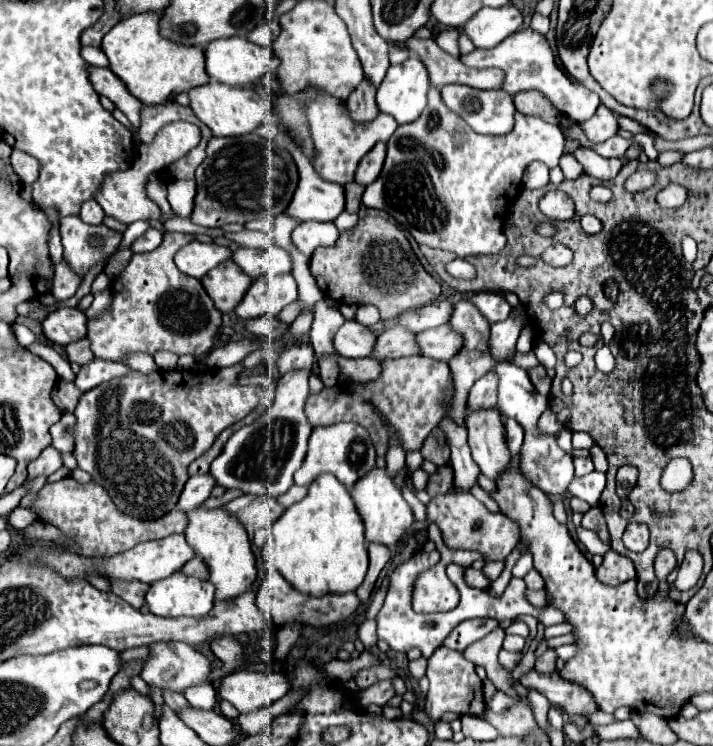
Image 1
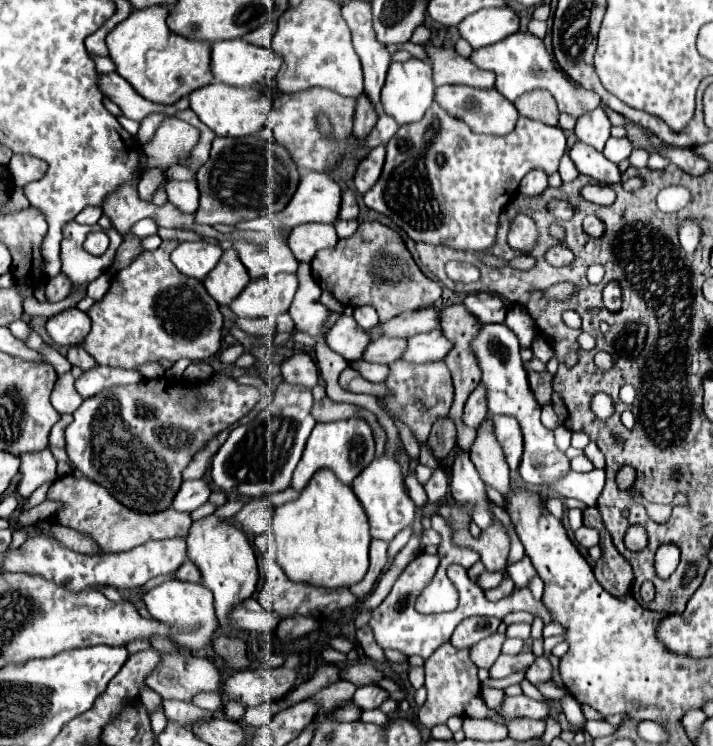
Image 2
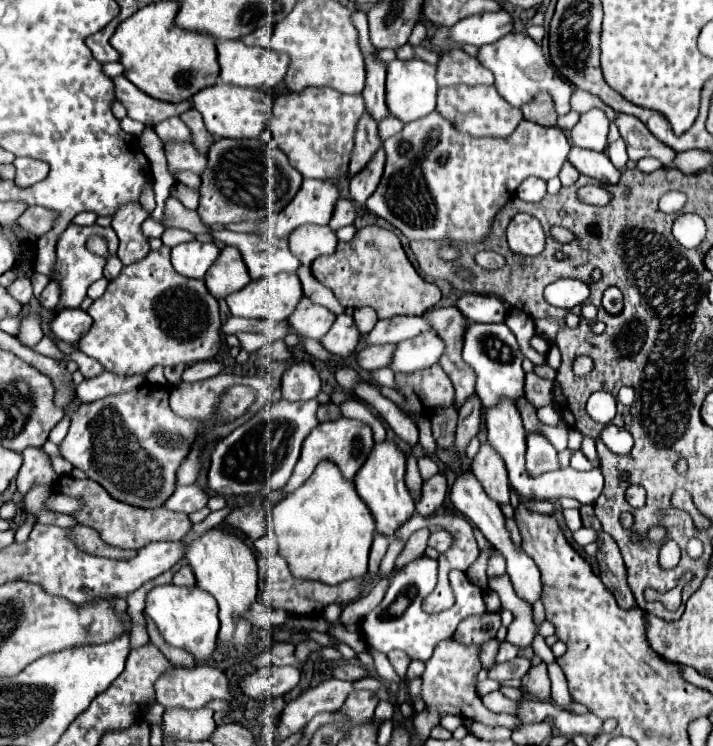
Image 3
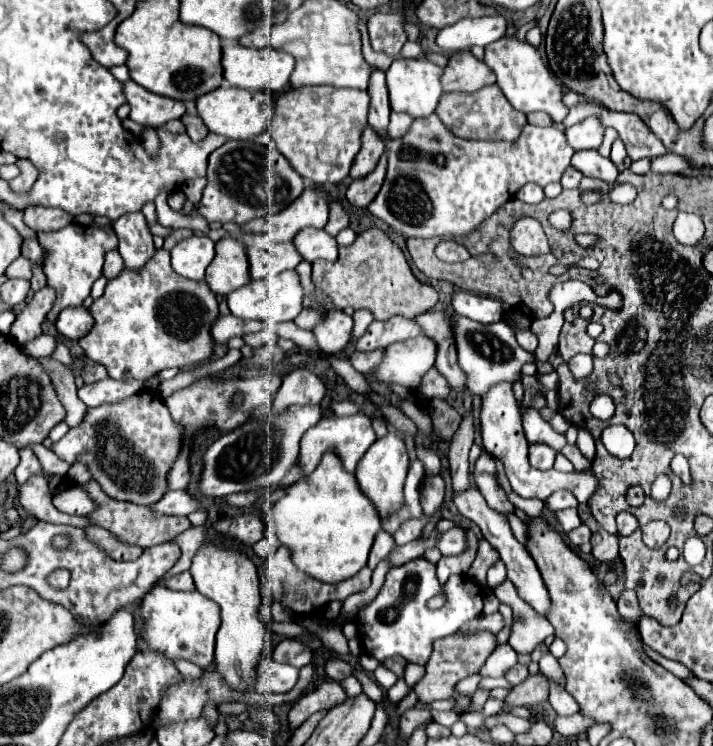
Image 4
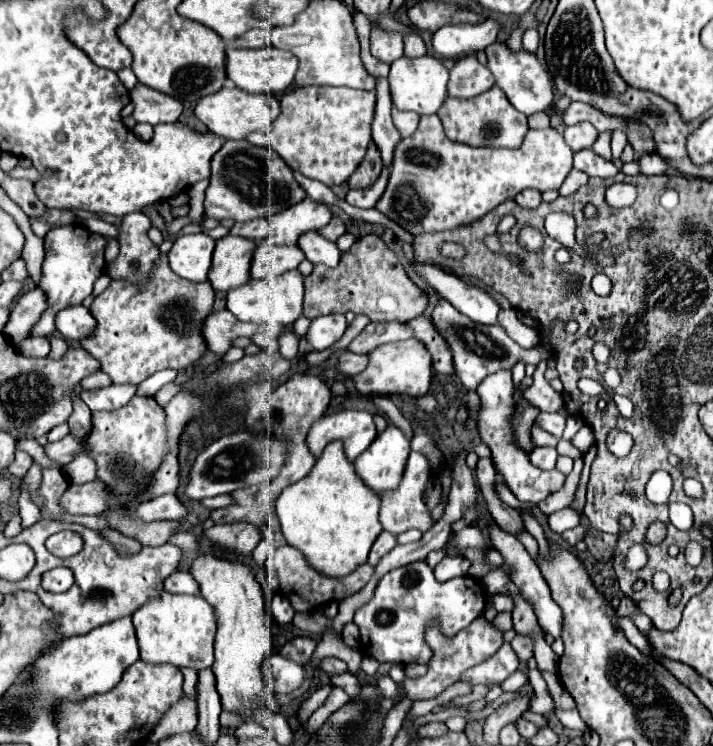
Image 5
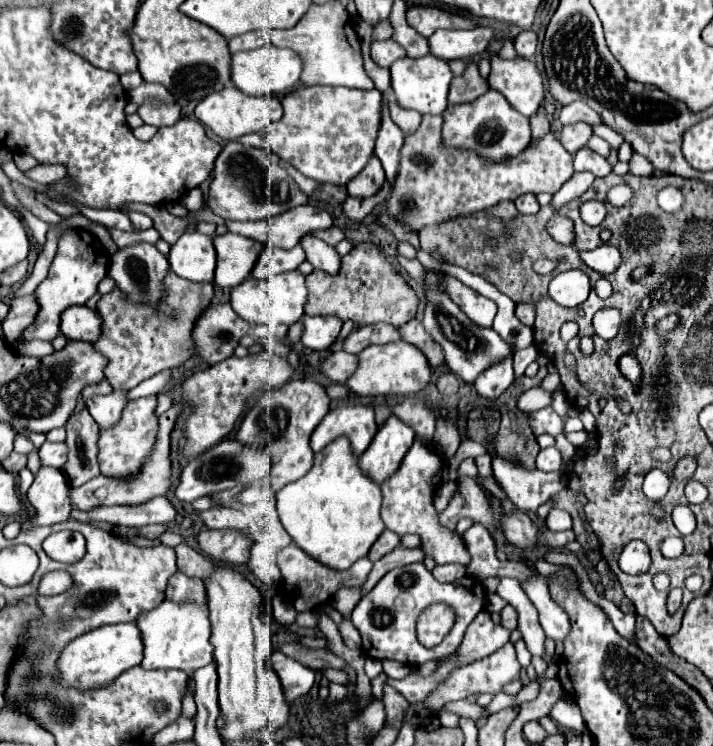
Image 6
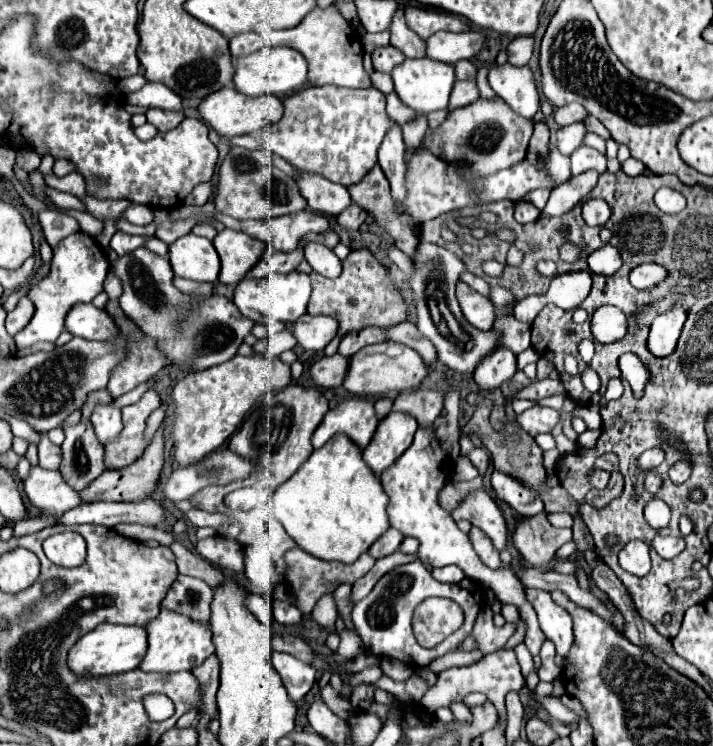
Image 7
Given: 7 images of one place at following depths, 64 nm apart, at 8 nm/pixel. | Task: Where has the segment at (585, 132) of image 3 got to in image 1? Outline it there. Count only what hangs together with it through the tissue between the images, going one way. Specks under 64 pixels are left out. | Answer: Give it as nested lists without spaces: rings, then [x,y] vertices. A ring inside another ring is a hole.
[[[598,106],[598,110],[596,110],[596,114],[590,118],[590,120],[586,120],[586,122],[582,122],[580,124],[582,128],[584,128],[584,132],[586,132],[586,136],[592,140],[592,142],[604,142],[604,140],[608,140],[610,136],[614,136],[616,132],[618,132],[618,116],[612,112],[612,110],[608,110],[606,106]]]

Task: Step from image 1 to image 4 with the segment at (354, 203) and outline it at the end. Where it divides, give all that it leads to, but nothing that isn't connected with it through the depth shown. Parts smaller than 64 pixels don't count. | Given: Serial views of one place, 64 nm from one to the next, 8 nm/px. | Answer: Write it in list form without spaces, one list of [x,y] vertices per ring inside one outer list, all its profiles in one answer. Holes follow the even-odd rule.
[[[332,202],[332,204],[330,204],[330,220],[328,220],[328,224],[326,224],[324,230],[326,230],[330,236],[336,236],[342,228],[348,226],[348,222],[350,222],[348,210],[346,210],[340,202]]]

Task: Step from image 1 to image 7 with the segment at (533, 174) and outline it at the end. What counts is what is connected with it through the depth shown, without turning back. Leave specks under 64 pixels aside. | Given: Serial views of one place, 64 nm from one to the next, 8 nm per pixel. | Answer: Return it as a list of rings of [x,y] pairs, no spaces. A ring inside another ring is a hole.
[[[526,200],[516,202],[516,212],[514,212],[516,222],[528,224],[528,222],[534,222],[538,216],[540,216],[540,210],[532,202],[526,202]]]

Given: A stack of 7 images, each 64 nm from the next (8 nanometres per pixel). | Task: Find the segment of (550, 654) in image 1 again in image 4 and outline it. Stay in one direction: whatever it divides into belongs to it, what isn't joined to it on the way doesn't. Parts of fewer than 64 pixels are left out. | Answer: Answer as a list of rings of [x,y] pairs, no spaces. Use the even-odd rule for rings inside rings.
[[[538,670],[536,674],[530,674],[524,682],[514,686],[506,702],[534,709],[553,728],[556,712],[548,702],[548,690],[550,690],[548,678]]]

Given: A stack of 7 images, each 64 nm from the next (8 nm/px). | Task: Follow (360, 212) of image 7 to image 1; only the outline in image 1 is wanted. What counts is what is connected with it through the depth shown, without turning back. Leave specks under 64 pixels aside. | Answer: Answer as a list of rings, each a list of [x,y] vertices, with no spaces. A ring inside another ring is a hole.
[[[376,144],[376,148],[372,148],[372,152],[368,152],[360,160],[358,170],[356,170],[356,182],[364,184],[364,186],[372,184],[382,170],[384,158],[386,158],[386,144]]]

